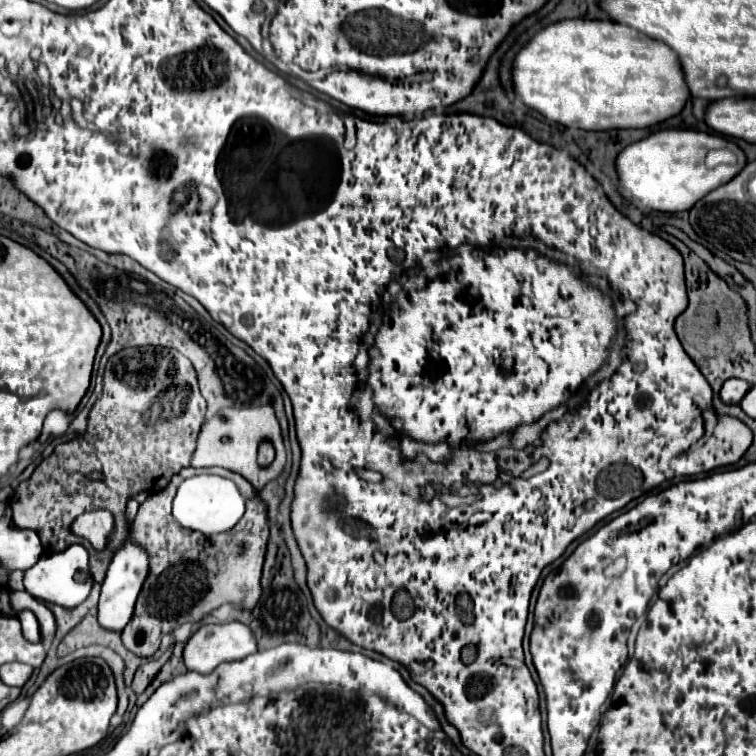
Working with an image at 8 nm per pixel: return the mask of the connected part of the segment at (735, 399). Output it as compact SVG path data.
M731 378L723 384L721 392L719 392L719 398L725 402L725 404L739 404L739 400L747 394L749 390L749 384L745 380L739 380L739 378Z

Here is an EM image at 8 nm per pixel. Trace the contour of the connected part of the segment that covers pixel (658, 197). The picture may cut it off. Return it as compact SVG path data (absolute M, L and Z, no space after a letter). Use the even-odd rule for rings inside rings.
M659 130L659 132L653 132L651 136L625 146L615 158L615 170L617 170L619 182L625 190L625 194L631 196L633 200L637 200L641 206L647 206L647 208L659 210L659 212L689 210L691 204L695 204L699 198L705 196L705 192L711 192L713 188L721 186L723 182L729 182L743 166L745 166L745 154L739 146L735 146L733 142L729 142L727 138L723 138L719 134L707 134L707 132L695 132L695 130ZM711 148L731 148L737 154L737 164L709 170L705 166L705 156Z

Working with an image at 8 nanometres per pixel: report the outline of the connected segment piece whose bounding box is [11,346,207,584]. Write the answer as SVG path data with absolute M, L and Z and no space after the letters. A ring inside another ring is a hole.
M123 348L119 354L111 356L105 366L105 392L97 398L89 412L87 430L77 440L69 440L65 444L59 444L55 452L41 462L41 466L35 468L29 480L21 482L11 498L13 508L13 522L19 528L31 528L39 534L43 550L47 554L61 552L63 548L71 544L83 544L89 550L91 558L91 574L93 580L99 584L105 578L107 564L115 552L115 548L123 542L127 520L125 520L125 504L129 498L133 498L139 492L155 492L169 484L173 474L177 474L181 468L189 466L191 454L195 450L195 438L199 434L199 428L205 420L205 400L197 386L197 374L193 364L179 352L171 348ZM91 472L101 472L103 480L91 480ZM91 510L109 510L115 516L115 530L107 540L107 546L103 550L95 550L87 540L75 536L71 532L71 524L77 516Z

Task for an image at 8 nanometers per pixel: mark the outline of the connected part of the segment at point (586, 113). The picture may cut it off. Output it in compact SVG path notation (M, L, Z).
M561 20L555 24L545 26L543 30L539 30L533 40L529 40L513 58L511 64L511 80L513 80L513 92L519 104L523 104L525 108L537 110L541 116L545 116L551 122L563 124L563 126L571 126L571 128L581 128L581 130L613 130L613 128L645 128L645 126L653 126L657 122L667 120L669 116L679 114L679 110L683 108L685 100L689 98L689 90L687 84L683 80L681 68L679 68L679 60L675 58L675 52L665 46L659 40L653 40L637 30L625 28L621 24L615 24L611 20Z

